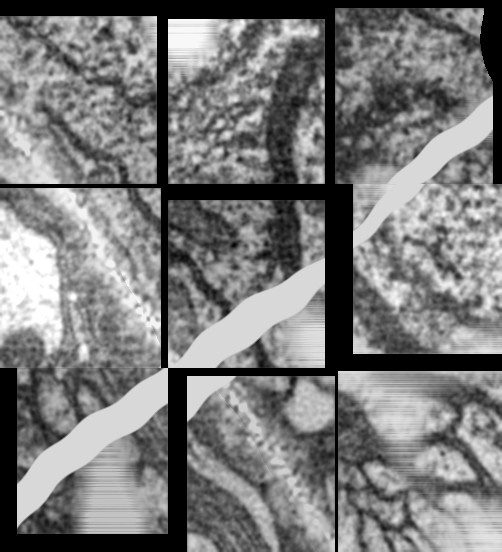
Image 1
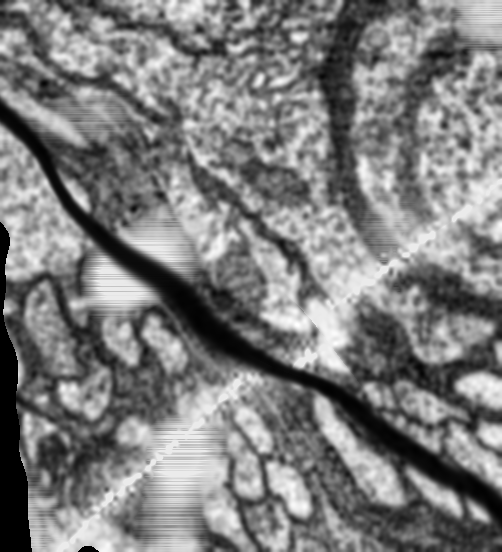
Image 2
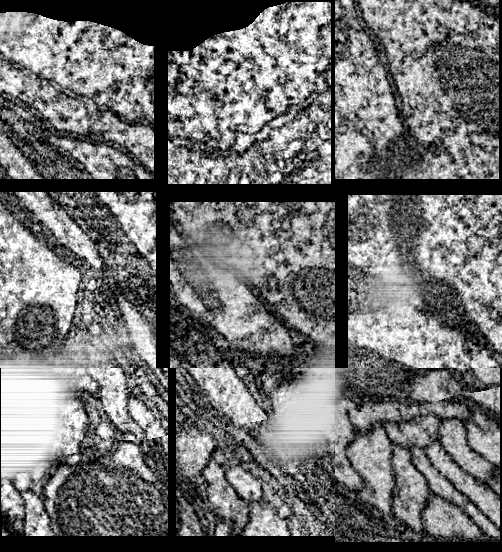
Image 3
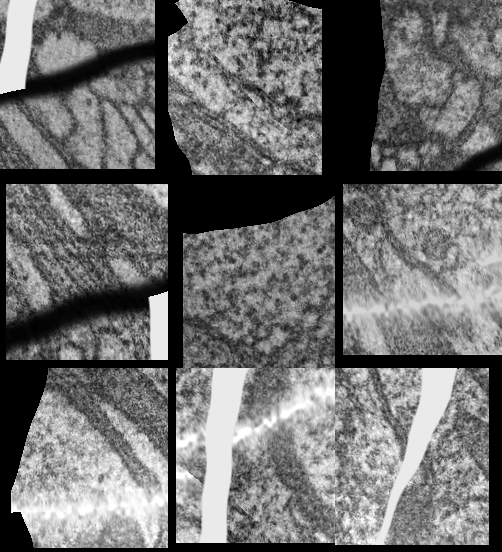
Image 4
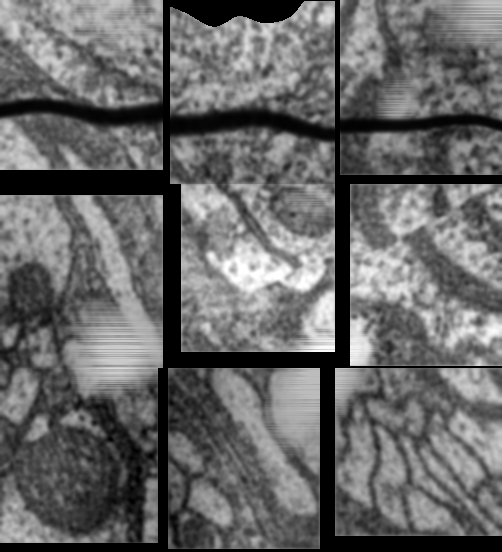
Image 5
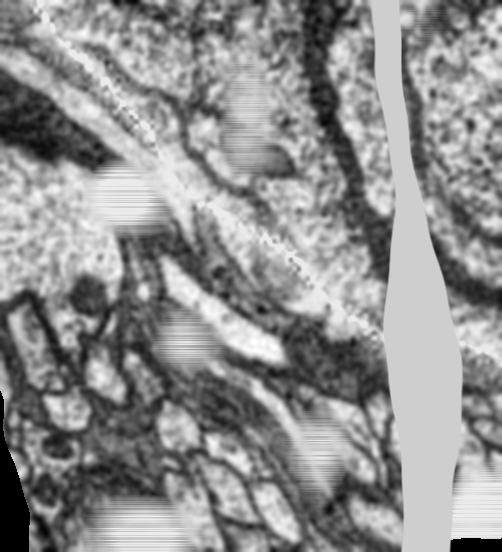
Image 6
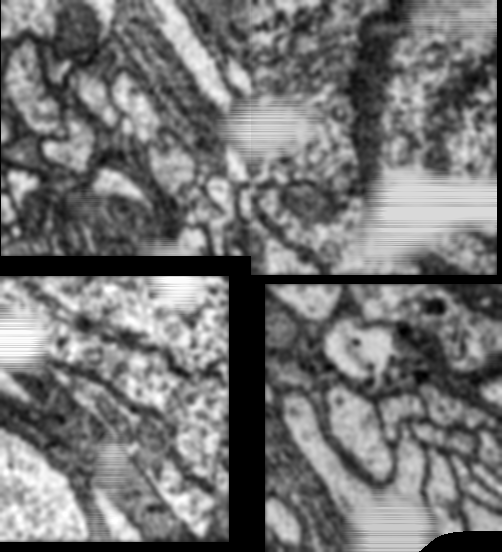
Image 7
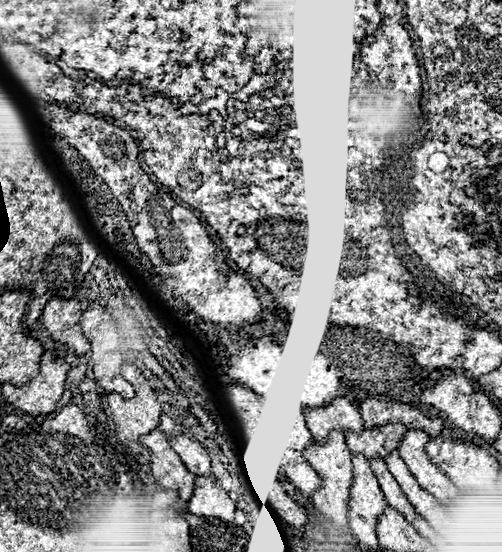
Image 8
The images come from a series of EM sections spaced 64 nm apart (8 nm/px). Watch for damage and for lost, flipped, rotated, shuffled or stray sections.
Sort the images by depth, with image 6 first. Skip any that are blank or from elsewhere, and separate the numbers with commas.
6, 1, 2, 7, 5, 4, 8, 3

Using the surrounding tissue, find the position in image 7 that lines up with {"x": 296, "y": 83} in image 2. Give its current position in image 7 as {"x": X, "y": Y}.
{"x": 310, "y": 93}

